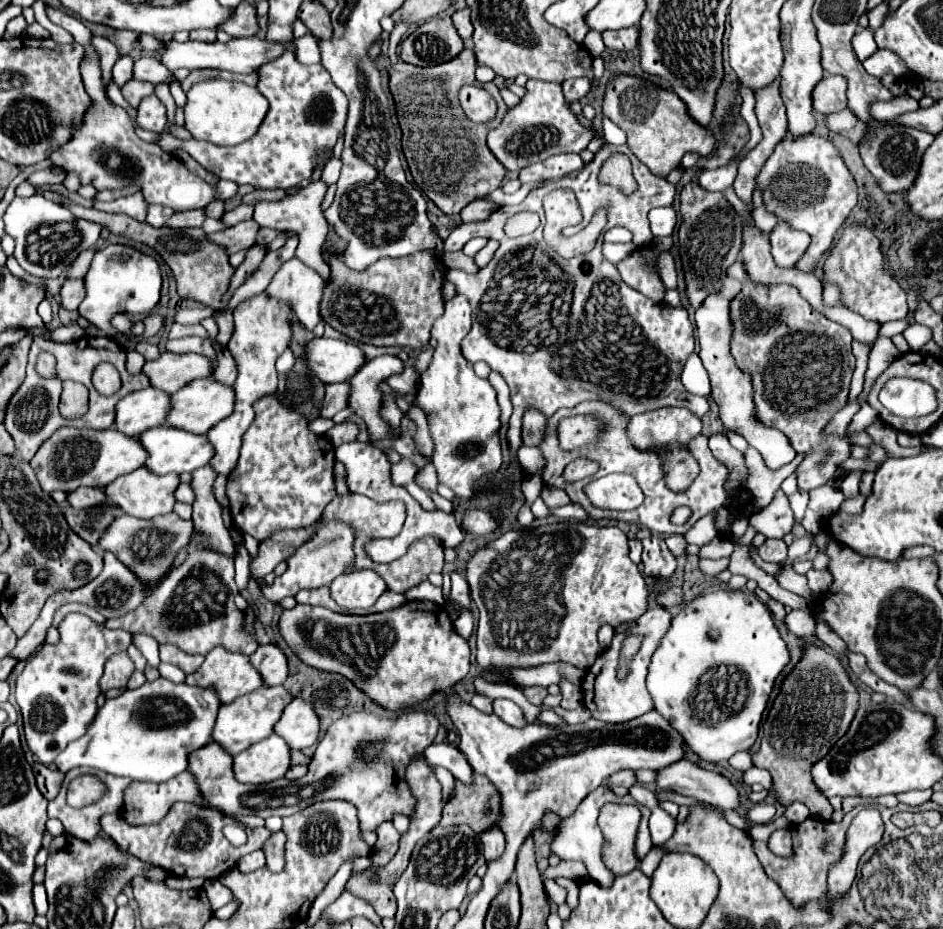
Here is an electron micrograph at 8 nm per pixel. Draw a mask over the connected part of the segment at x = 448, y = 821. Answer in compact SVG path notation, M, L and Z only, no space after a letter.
M473 773L473 783L455 783L453 799L443 807L439 825L469 825L477 829L477 835L499 827L501 799L497 787L479 773Z

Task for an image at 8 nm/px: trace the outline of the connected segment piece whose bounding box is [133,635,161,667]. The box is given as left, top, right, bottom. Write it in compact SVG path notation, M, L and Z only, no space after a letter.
M133 635L135 647L139 647L139 651L145 655L145 659L149 661L149 665L157 667L159 661L159 643L155 643L155 639L151 639L151 635Z

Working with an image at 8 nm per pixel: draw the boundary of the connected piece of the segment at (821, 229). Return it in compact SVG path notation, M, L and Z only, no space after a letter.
M803 135L803 139L781 139L775 151L757 175L757 189L761 189L763 205L779 221L791 229L811 235L811 243L795 269L815 273L823 253L831 249L835 233L845 225L851 209L857 205L857 185L845 167L841 155L829 139L819 135Z

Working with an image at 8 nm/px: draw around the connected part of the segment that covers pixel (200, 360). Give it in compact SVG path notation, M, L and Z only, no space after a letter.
M161 353L159 359L147 361L143 365L143 373L149 377L149 383L155 389L161 389L165 393L175 393L193 379L209 377L211 375L211 363L207 357L197 353Z

